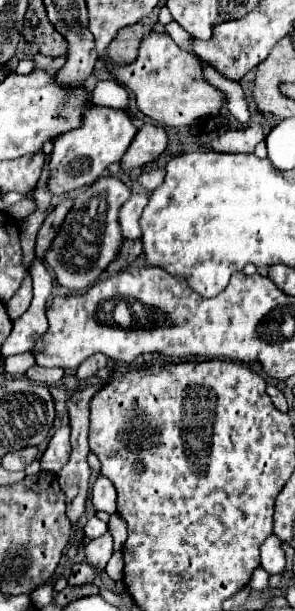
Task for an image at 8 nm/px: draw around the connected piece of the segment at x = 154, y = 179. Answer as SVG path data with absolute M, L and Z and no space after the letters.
M160 168L148 170L148 172L142 172L142 174L140 174L140 184L142 184L148 192L156 190L162 182L164 182L164 170L160 170Z

